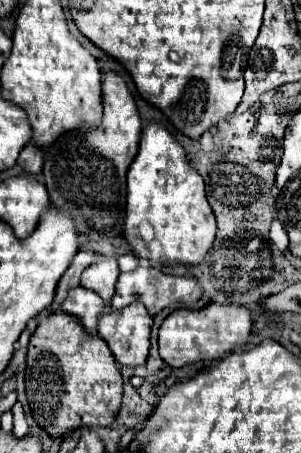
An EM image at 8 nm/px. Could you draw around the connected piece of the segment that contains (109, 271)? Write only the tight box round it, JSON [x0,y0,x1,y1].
[81,260,119,304]

